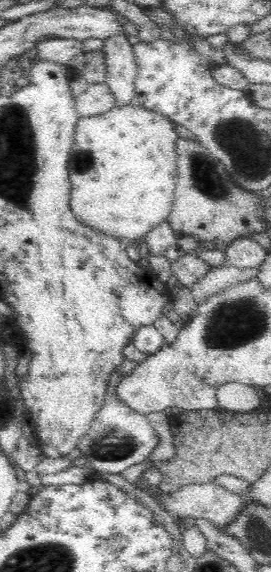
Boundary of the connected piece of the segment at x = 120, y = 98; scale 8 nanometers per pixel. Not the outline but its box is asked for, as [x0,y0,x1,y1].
[102,35,137,106]

